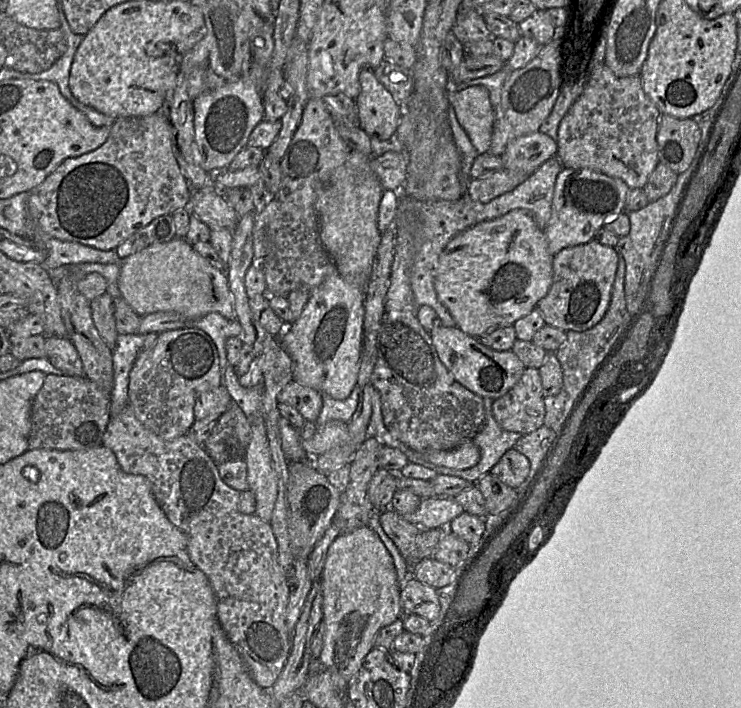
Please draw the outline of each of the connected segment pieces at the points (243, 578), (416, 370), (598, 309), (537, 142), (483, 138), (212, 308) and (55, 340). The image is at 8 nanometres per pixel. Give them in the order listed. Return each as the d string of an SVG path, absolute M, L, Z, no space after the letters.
M127 405L117 416L112 417L109 420L106 431L103 435L102 444L112 450L115 454L122 471L127 474L141 475L149 481L156 502L168 520L185 535L187 540L187 552L190 560L206 575L212 586L217 601L218 620L226 636L237 649L252 679L261 688L270 690L281 673L290 653L290 632L286 625L286 611L290 593L289 579L283 573L278 561L278 545L271 524L263 521L255 514L247 515L239 512L238 505L241 492L234 490L223 482L219 474L218 465L208 455L203 446L194 442L187 434L172 440L164 440L160 438L136 418L129 405Z
M389 312L389 313L384 313L383 318L382 318L382 324L378 333L378 339L377 339L377 358L376 358L376 362L374 365L374 369L371 375L371 384L373 385L373 387L379 392L380 397L381 397L381 408L382 408L382 417L383 417L383 422L384 425L386 426L386 428L388 429L388 431L391 433L391 435L400 440L401 442L403 442L405 445L411 447L414 451L406 451L406 457L408 458L409 463L416 463L416 464L420 464L423 465L425 467L428 467L430 469L433 469L435 471L436 467L443 467L443 466L437 466L433 463L427 462L424 460L424 458L421 458L421 456L419 456L419 454L417 452L434 452L437 450L448 450L448 449L452 449L458 445L460 445L461 443L465 442L465 441L469 441L472 440L475 435L482 429L483 424L484 424L484 418L485 418L485 413L484 413L484 406L483 406L483 398L476 395L475 393L471 392L470 390L468 390L467 388L465 388L463 385L461 385L459 382L457 382L455 380L455 378L453 377L453 375L448 371L448 369L444 366L444 364L440 361L438 354L436 352L436 349L433 346L433 343L431 341L429 332L427 332L422 325L420 324L418 318L416 317L416 313L415 312Z
M595 239L560 250L552 262L552 283L537 308L545 324L563 331L585 331L599 323L611 300L619 253Z
M536 131L512 140L500 158L506 170L531 175L556 154L556 141Z
M477 85L458 92L454 87L449 87L447 99L477 153L488 152L493 133L494 109L487 88Z
M183 238L150 245L122 259L118 287L121 297L140 316L173 311L194 320L217 312L236 319L226 273L214 268Z
M46 335L45 350L47 358L65 376L83 377L83 364L77 349L68 337Z

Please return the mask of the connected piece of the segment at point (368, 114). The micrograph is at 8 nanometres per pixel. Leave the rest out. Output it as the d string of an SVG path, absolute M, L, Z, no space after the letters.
M361 69L358 78L361 90L355 100L355 104L359 126L369 137L375 136L380 140L387 140L397 131L403 115L403 107L394 100L391 93L376 79L373 70Z

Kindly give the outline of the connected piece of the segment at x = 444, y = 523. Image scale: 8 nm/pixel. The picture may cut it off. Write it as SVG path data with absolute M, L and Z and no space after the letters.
M427 497L421 499L414 513L403 517L421 529L446 528L462 512L454 497Z

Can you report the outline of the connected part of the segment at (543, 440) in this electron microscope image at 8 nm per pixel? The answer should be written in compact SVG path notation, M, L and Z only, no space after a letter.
M545 425L537 430L522 435L513 446L520 453L525 455L530 462L528 481L530 481L538 470L549 447L557 437L557 433Z

